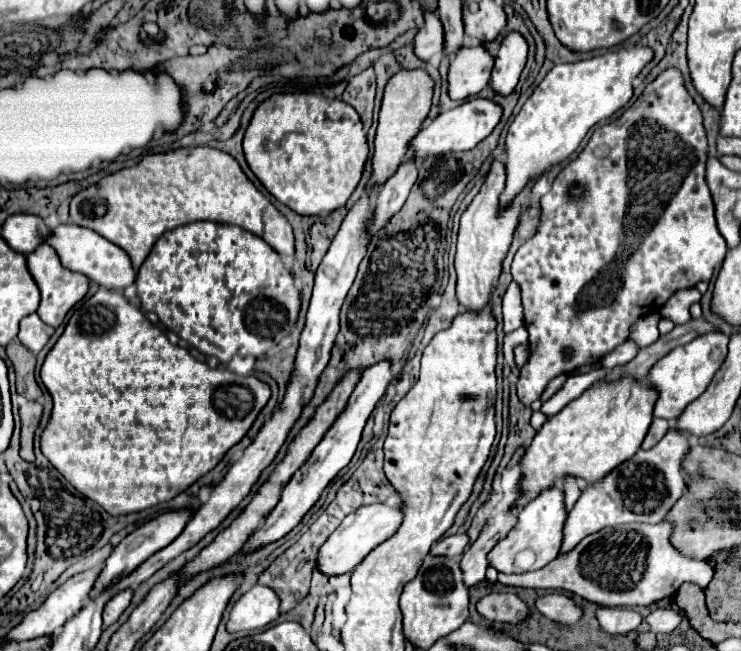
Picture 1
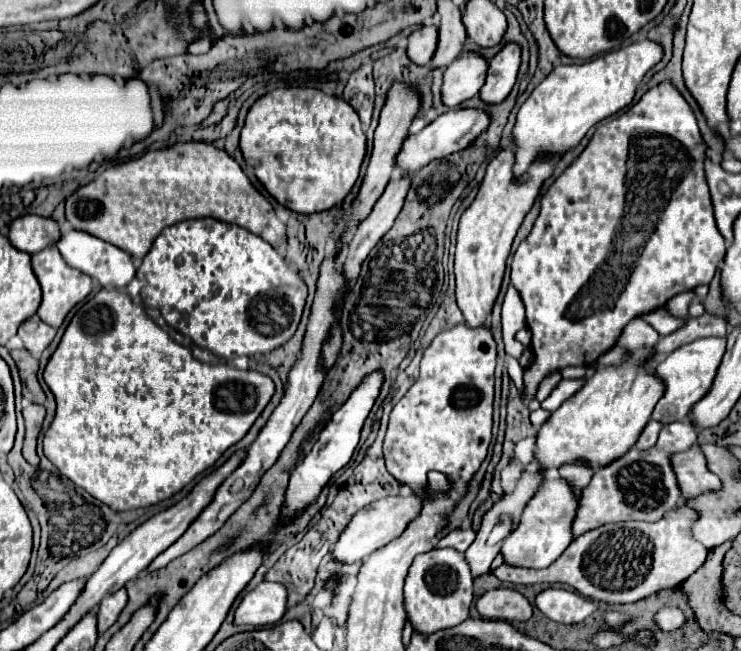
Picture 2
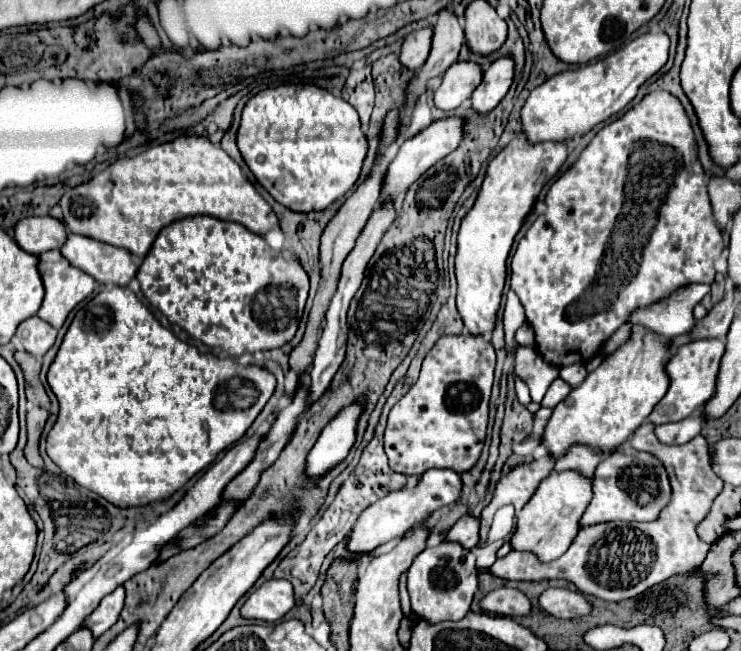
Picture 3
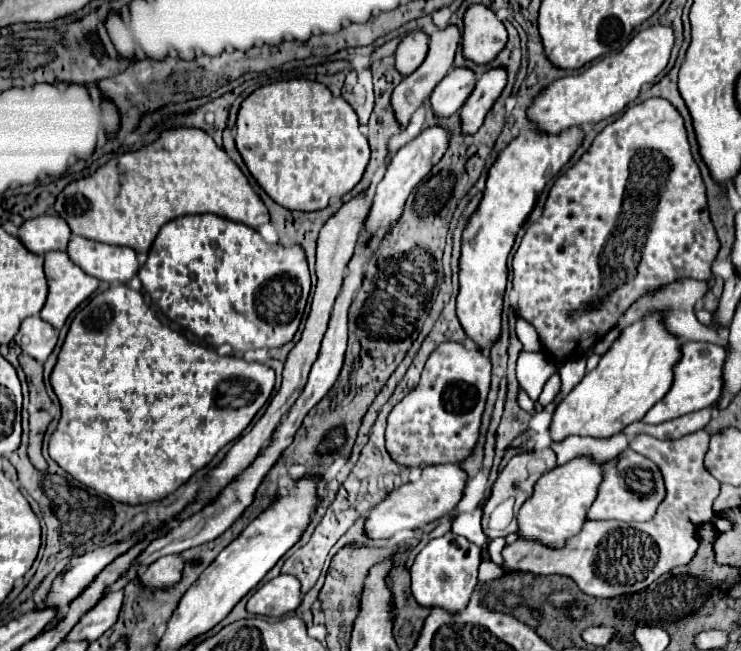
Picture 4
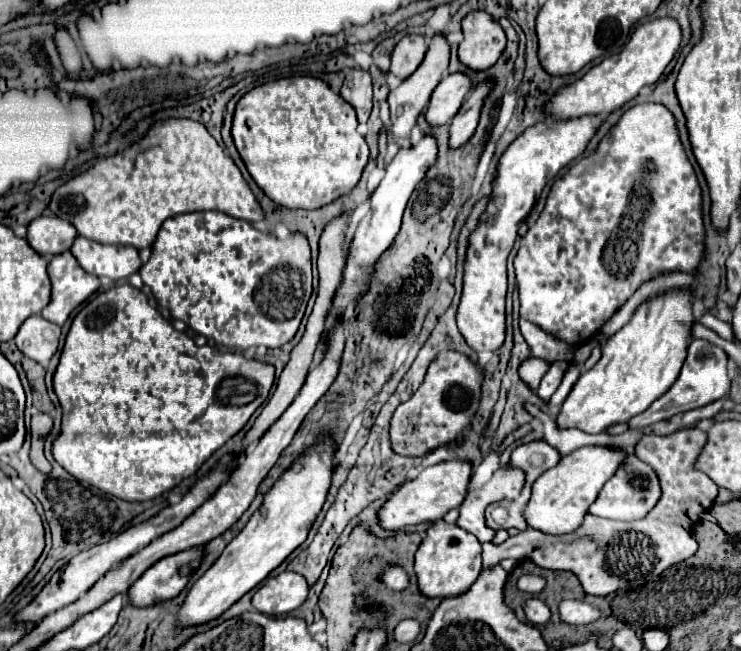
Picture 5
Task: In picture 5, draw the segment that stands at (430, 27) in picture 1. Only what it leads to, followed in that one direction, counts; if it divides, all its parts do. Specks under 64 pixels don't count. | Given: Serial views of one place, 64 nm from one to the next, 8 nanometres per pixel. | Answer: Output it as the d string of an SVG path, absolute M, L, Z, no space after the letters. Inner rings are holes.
M408 34L404 36L394 52L392 52L392 66L390 66L390 74L394 74L396 78L404 80L408 78L418 66L420 62L424 60L424 54L426 54L426 42L422 36L416 36L416 34Z

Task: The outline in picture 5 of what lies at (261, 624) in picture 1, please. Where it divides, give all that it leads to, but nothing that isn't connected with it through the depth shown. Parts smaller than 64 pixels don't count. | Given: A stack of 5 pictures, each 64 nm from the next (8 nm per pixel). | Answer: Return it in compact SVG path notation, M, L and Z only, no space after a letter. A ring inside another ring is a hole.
M282 572L268 578L252 596L252 606L268 616L288 614L300 608L308 596L308 582L298 572Z

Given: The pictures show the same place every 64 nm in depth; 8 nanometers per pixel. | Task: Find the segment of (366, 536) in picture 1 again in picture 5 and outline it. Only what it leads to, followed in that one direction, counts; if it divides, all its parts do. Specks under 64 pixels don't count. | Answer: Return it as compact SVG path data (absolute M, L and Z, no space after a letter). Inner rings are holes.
M448 460L448 462L438 462L434 466L428 466L418 474L418 478L404 482L388 498L378 518L386 530L402 530L404 526L410 526L410 524L440 520L448 510L458 508L464 502L468 494L470 478L472 478L472 462L468 460Z

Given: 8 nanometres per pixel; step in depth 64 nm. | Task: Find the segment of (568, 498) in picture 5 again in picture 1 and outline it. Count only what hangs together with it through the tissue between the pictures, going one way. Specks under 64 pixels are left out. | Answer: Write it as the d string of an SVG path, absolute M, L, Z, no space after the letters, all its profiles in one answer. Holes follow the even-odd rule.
M558 486L542 490L520 510L514 530L492 548L490 566L494 566L498 572L530 572L544 568L560 554L566 518L568 510L564 504L564 490Z

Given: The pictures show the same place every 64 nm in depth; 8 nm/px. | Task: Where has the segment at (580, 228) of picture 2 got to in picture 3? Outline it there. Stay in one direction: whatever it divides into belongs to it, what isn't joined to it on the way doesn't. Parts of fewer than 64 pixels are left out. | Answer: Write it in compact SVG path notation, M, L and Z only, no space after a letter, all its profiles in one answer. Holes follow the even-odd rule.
M654 90L654 92L646 94L624 116L620 116L618 120L606 124L592 138L592 142L584 148L584 152L580 154L576 164L572 168L568 168L550 186L544 202L546 202L546 212L536 218L536 222L528 228L526 236L520 240L520 244L516 248L516 254L514 254L512 264L510 264L510 268L512 268L510 286L512 286L512 290L516 292L516 296L520 298L522 306L524 306L528 324L536 332L536 344L538 344L536 350L544 356L546 362L550 362L558 368L574 364L574 362L588 362L588 358L596 356L600 346L604 344L604 340L608 336L612 336L612 332L618 330L628 320L628 314L634 308L654 304L654 302L666 298L676 288L692 284L692 282L704 282L704 284L714 282L714 274L716 274L714 272L714 260L722 254L724 242L722 242L722 234L720 234L720 230L714 222L712 206L710 206L710 200L708 200L706 178L704 178L704 170L702 170L698 154L696 154L696 140L694 140L694 134L692 134L692 128L690 128L690 120L686 116L682 104L678 102L678 98L674 98L668 92Z

